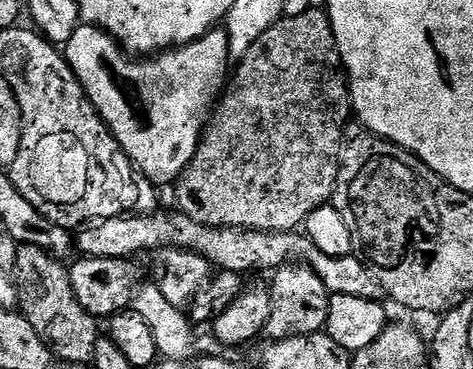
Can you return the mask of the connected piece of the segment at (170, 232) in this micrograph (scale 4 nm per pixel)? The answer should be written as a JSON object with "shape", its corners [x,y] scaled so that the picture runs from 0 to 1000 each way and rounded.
{"shape":[[[273,580],[243,585],[233,596],[197,604],[180,615],[165,640],[165,672],[186,699],[288,699],[296,680],[319,686],[340,672],[395,672],[433,694],[442,715],[476,737],[567,737],[600,715],[641,710],[662,726],[681,753],[702,802],[774,808],[797,818],[814,810],[812,780],[791,753],[786,734],[770,718],[759,694],[700,694],[681,688],[662,667],[649,637],[626,629],[548,629],[518,618],[438,618],[387,580],[370,580],[345,596],[338,580]]]}

